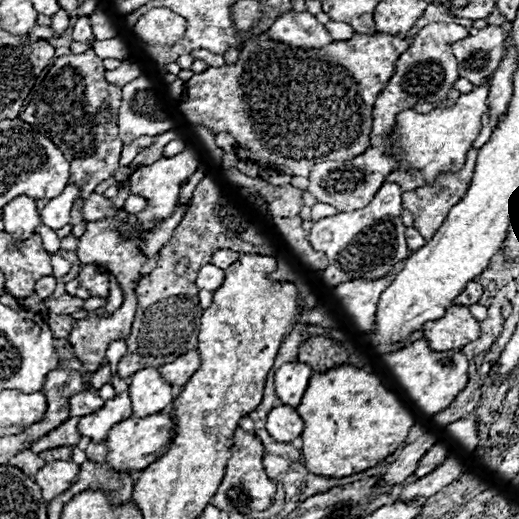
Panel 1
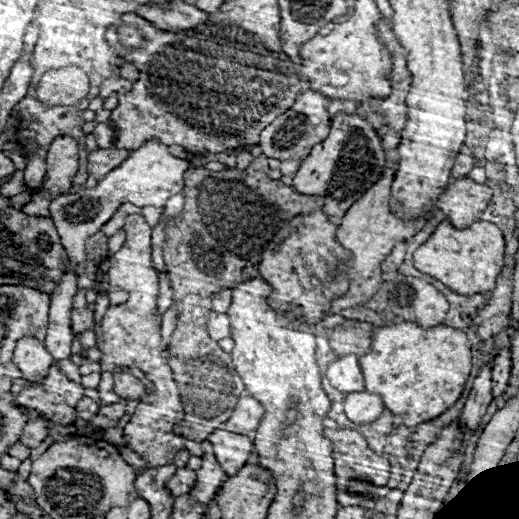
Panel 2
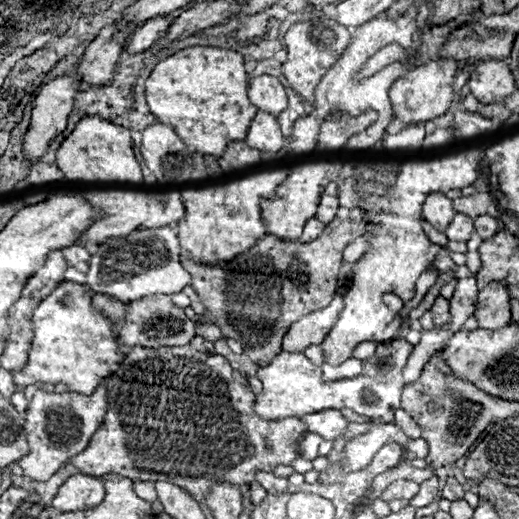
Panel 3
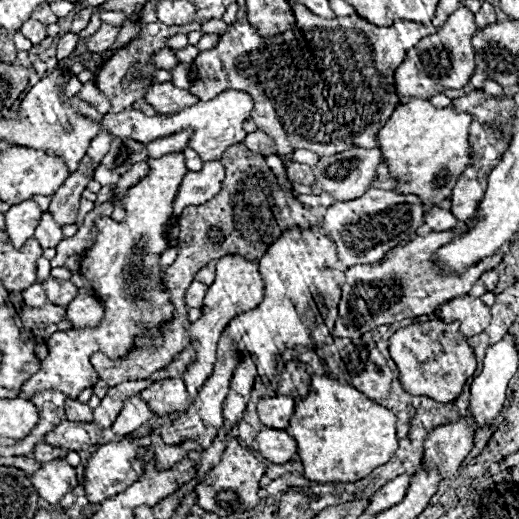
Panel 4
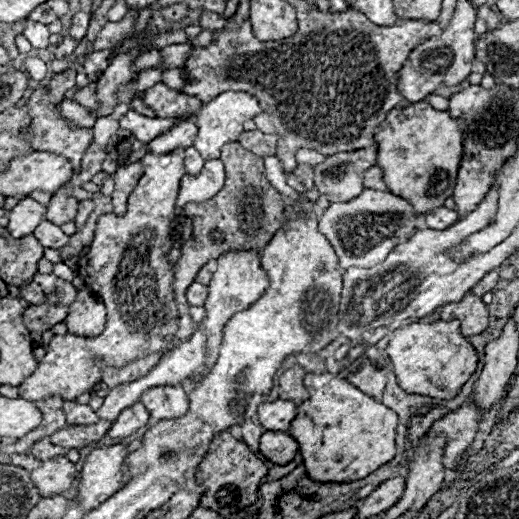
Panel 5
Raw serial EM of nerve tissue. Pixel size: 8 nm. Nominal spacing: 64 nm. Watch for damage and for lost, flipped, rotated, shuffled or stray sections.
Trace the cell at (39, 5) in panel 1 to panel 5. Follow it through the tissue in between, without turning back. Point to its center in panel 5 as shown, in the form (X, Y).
(37, 34)

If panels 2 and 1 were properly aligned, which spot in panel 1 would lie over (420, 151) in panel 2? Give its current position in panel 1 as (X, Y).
(438, 264)

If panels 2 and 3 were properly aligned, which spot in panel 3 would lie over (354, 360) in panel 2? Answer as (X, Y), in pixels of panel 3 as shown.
(249, 143)

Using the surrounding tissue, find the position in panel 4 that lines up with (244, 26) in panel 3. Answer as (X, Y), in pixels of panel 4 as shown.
(305, 505)

